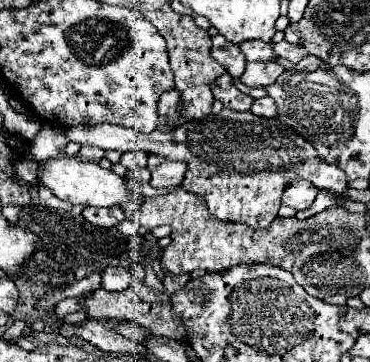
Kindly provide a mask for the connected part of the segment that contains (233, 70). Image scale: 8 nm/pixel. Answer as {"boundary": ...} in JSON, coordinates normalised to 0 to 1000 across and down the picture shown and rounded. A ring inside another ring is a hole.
{"boundary":[[[600,97],[573,102],[568,157],[578,157],[589,174],[600,174],[611,185],[611,196],[638,218],[659,202],[659,174],[665,174],[659,152],[649,146],[643,130],[632,130],[632,119],[622,119],[616,108],[600,108]]]}

